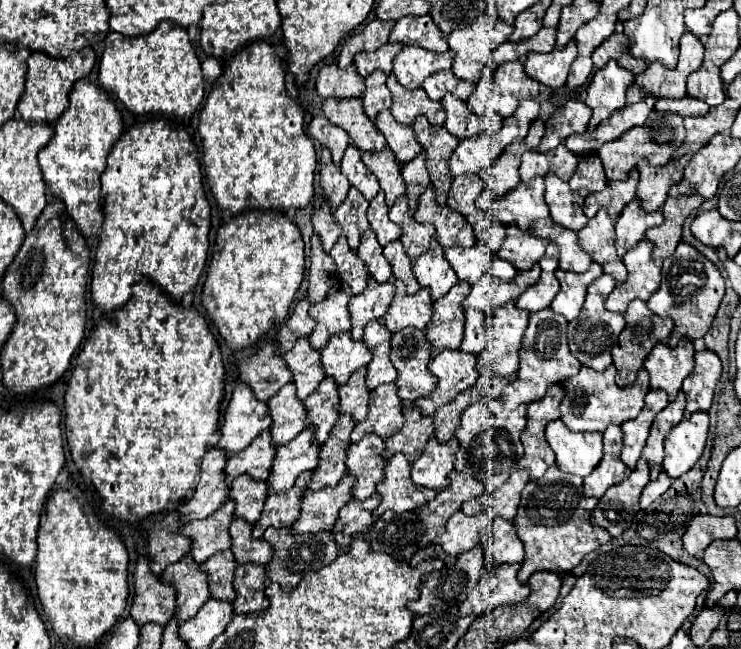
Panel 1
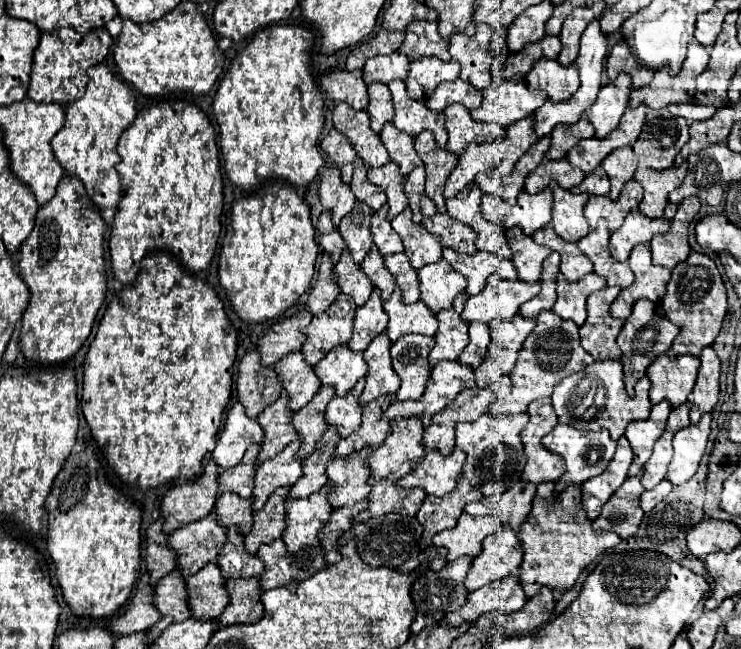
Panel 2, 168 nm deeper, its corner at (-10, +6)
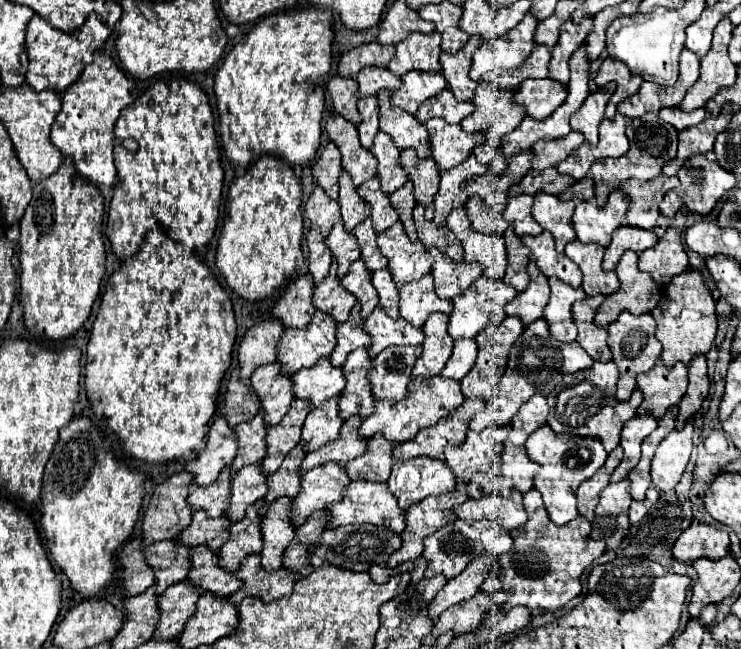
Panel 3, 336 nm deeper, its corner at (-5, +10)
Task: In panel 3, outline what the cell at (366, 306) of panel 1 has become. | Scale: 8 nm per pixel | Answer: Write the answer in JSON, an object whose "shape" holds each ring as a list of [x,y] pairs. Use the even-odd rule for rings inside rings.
{"shape":[[[354,304],[346,324],[336,330],[336,348],[330,354],[332,366],[342,366],[346,356],[356,348],[368,348],[370,336],[364,332],[364,320],[358,314],[358,304]]]}

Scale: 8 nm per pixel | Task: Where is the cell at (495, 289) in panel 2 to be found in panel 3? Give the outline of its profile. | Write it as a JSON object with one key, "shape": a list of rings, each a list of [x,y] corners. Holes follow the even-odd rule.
{"shape":[[[480,276],[470,288],[452,298],[454,310],[448,320],[448,334],[458,338],[474,338],[486,324],[488,316],[510,302],[518,292],[504,284]]]}

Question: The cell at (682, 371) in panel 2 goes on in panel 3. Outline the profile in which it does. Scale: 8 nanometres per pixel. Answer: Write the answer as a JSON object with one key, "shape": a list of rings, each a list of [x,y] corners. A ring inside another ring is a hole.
{"shape":[[[660,362],[646,374],[638,374],[638,390],[644,394],[644,402],[640,404],[638,414],[654,414],[654,418],[662,418],[662,414],[680,402],[686,394],[688,386],[688,368],[678,362],[674,368],[666,368]]]}

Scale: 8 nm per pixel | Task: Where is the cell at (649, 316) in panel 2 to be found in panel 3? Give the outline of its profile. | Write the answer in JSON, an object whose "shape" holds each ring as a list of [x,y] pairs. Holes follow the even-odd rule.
{"shape":[[[630,312],[620,314],[610,326],[608,326],[608,346],[612,350],[612,362],[618,366],[618,382],[616,382],[616,398],[620,402],[628,400],[636,388],[636,376],[650,370],[656,360],[660,358],[662,346],[658,344],[658,338],[654,336],[656,322],[652,314],[634,316]]]}

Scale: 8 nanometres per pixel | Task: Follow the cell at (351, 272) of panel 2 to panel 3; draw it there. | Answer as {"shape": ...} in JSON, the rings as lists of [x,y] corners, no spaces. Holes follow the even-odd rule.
{"shape":[[[332,262],[328,276],[314,288],[312,302],[316,310],[330,314],[336,324],[346,322],[354,306],[354,296],[340,286],[340,280],[336,276],[336,262]]]}

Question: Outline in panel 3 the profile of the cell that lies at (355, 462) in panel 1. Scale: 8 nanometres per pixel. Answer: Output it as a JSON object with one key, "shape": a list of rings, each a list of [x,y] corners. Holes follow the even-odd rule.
{"shape":[[[334,462],[308,470],[302,476],[300,494],[292,500],[292,526],[302,526],[312,512],[324,510],[324,506],[338,502],[342,498],[342,490],[346,488],[346,484],[350,484],[346,472]]]}

